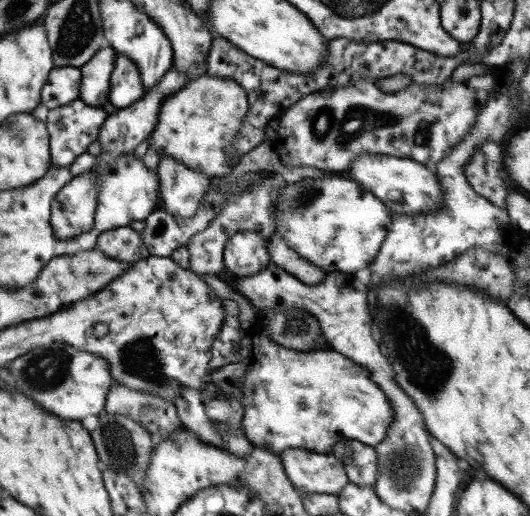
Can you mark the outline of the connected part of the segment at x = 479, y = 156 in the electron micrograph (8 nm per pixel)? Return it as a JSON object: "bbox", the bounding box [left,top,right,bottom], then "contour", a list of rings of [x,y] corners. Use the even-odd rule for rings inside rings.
{"bbox":[463,140,511,208],"contour":[[[485,140],[474,147],[474,152],[463,166],[463,175],[472,190],[498,208],[505,208],[505,198],[511,188],[497,176],[502,168],[502,156],[503,150],[499,144]]]}

